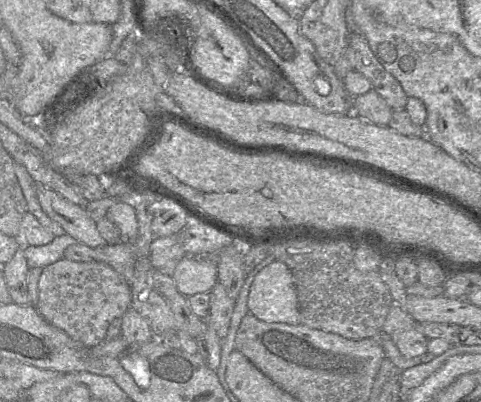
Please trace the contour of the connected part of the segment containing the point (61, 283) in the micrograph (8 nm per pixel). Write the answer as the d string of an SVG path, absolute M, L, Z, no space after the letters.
M62 258L43 268L38 289L38 303L35 306L38 313L87 348L105 340L110 323L115 318L122 318L132 301L131 284L101 261L74 262Z

